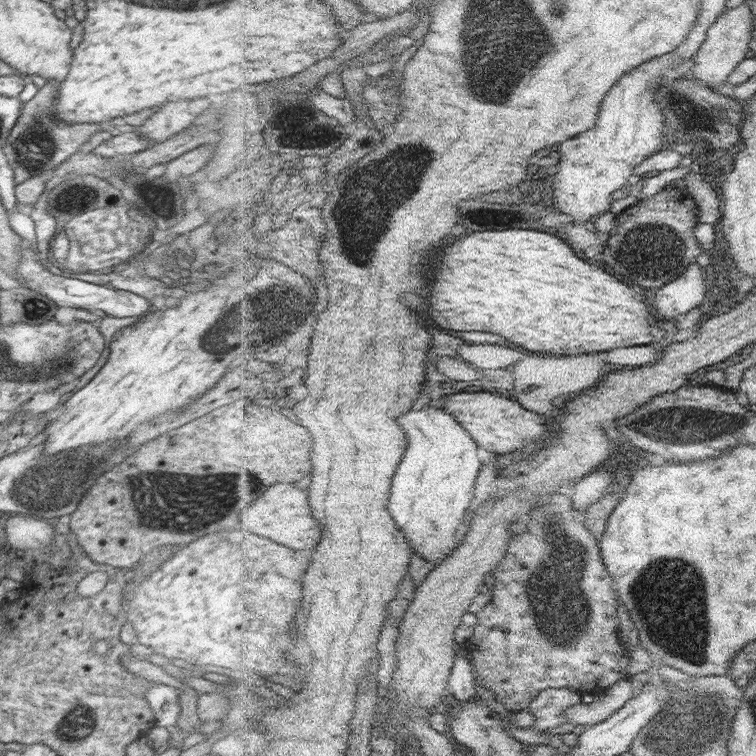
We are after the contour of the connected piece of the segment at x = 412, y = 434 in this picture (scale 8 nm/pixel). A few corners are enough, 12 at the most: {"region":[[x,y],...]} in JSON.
{"region":[[444,409],[408,412],[390,514],[429,565],[467,533],[481,446]]}

